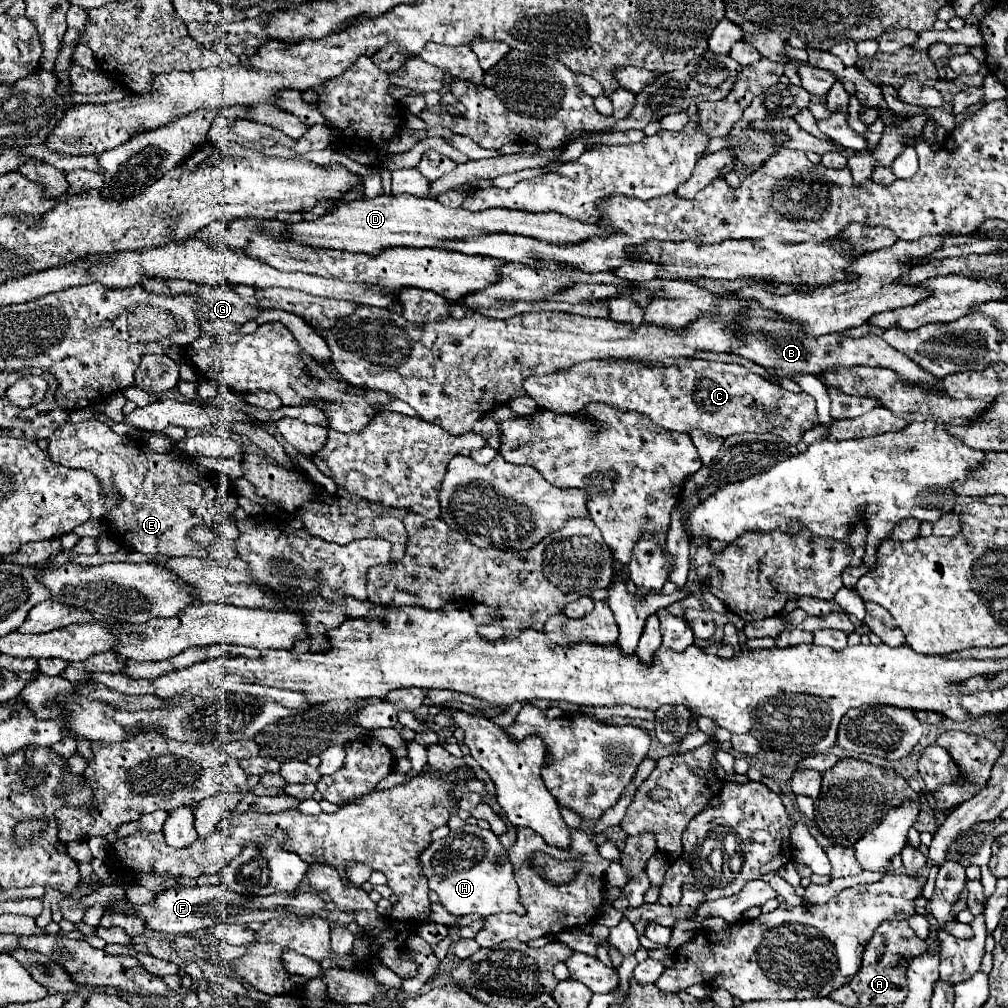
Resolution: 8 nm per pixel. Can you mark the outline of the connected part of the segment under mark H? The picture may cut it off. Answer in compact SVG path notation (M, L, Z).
M453 830L449 836L435 840L423 854L423 872L429 880L429 888L439 894L439 902L455 916L479 914L491 916L499 912L523 914L519 902L517 882L513 866L507 858L507 850L491 830Z

